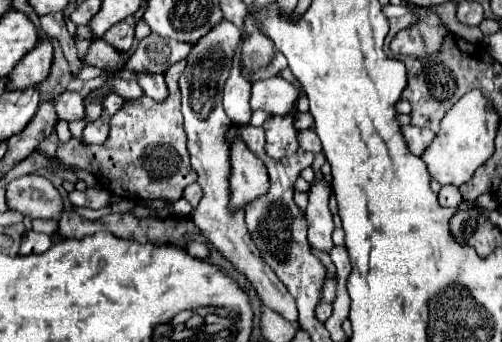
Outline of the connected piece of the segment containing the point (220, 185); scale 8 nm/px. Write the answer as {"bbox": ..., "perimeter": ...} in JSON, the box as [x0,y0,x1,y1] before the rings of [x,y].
{"bbox":[180,21,298,321],"perimeter":[[[220,21],[216,29],[206,33],[200,41],[192,45],[192,51],[186,59],[186,69],[180,77],[180,93],[182,93],[182,115],[184,129],[188,135],[188,153],[192,159],[192,167],[198,171],[198,183],[204,191],[204,197],[196,211],[192,213],[194,223],[200,227],[202,235],[220,251],[224,259],[228,259],[256,289],[262,303],[274,311],[278,311],[288,321],[298,321],[298,309],[284,287],[284,283],[276,277],[272,267],[260,257],[254,241],[248,237],[248,229],[244,223],[244,211],[230,213],[230,191],[228,191],[228,143],[226,133],[232,125],[230,117],[222,107],[222,91],[224,83],[230,77],[232,57],[236,55],[238,43],[242,39],[240,29],[230,21]]]}

